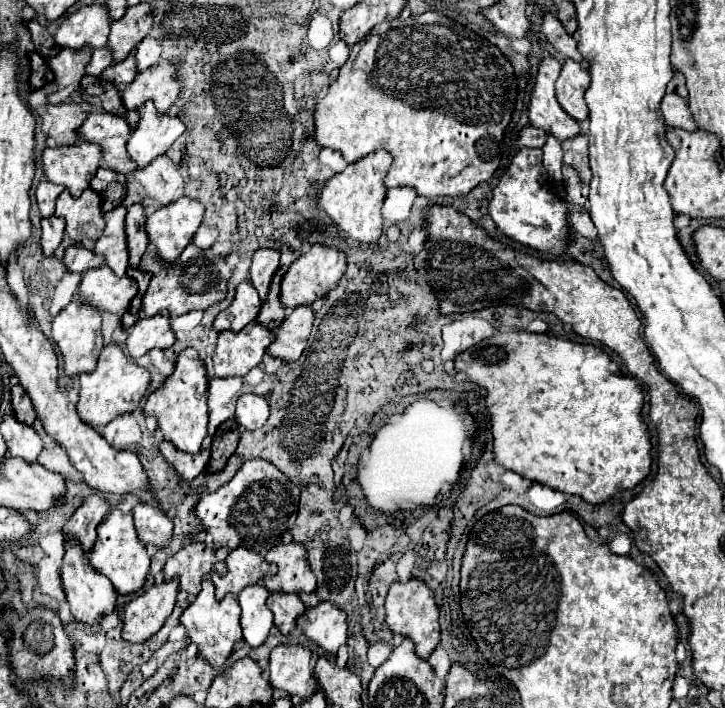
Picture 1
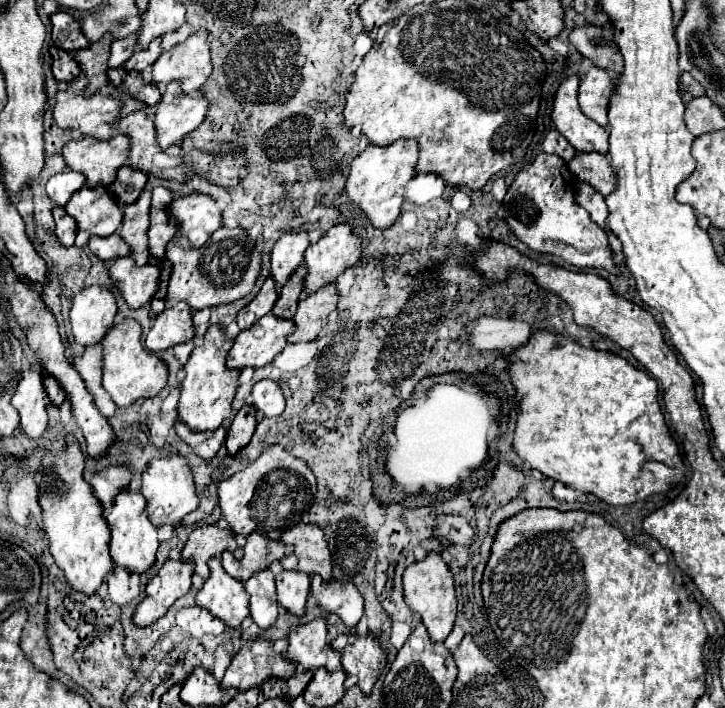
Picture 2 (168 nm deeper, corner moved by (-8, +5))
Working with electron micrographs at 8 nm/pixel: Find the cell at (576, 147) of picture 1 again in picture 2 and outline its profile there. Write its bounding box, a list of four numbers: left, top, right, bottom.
[568,155,616,197]

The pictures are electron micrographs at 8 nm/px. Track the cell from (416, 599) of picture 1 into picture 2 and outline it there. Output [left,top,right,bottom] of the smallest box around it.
[404,553,456,641]

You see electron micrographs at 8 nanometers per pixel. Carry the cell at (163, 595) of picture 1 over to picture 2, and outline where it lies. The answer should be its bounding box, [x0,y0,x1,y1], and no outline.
[132,559,194,627]

